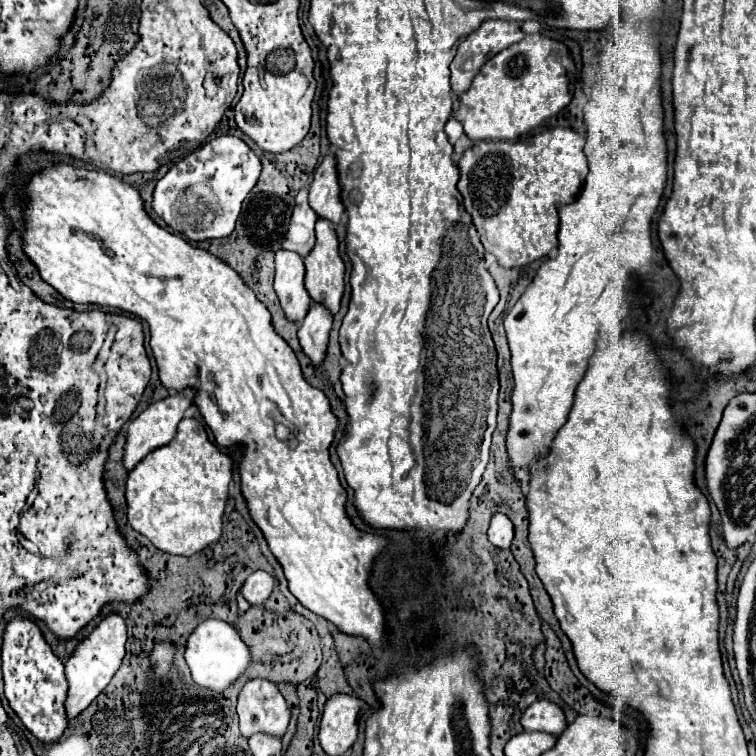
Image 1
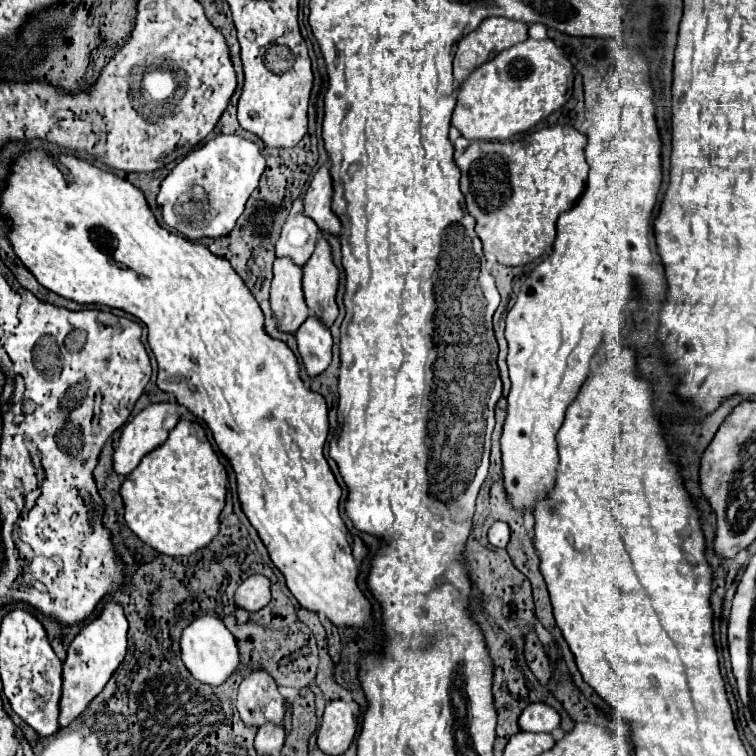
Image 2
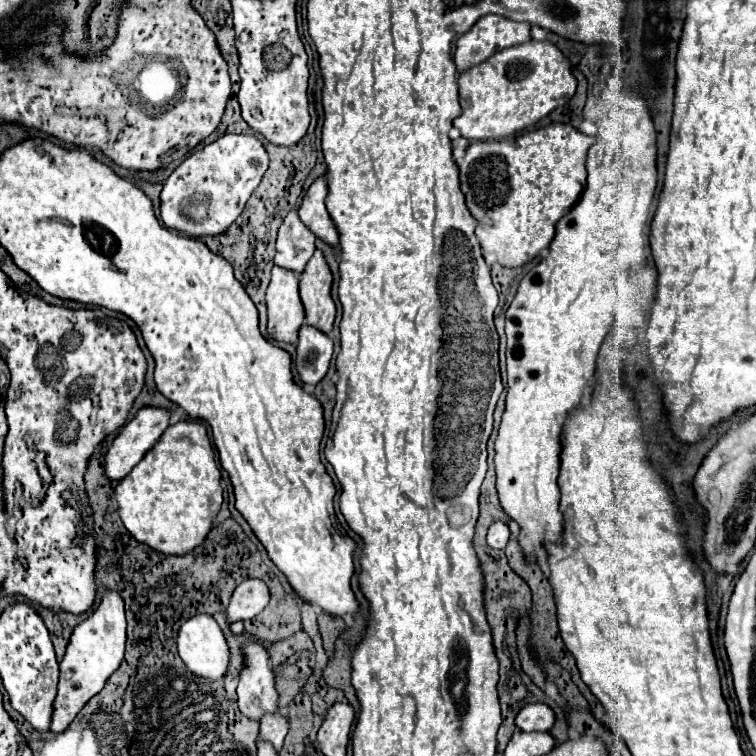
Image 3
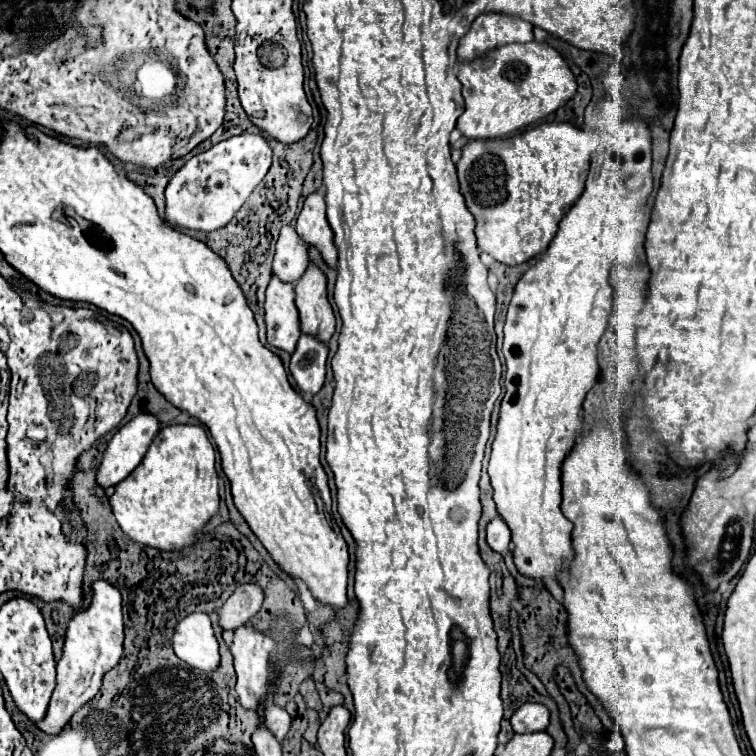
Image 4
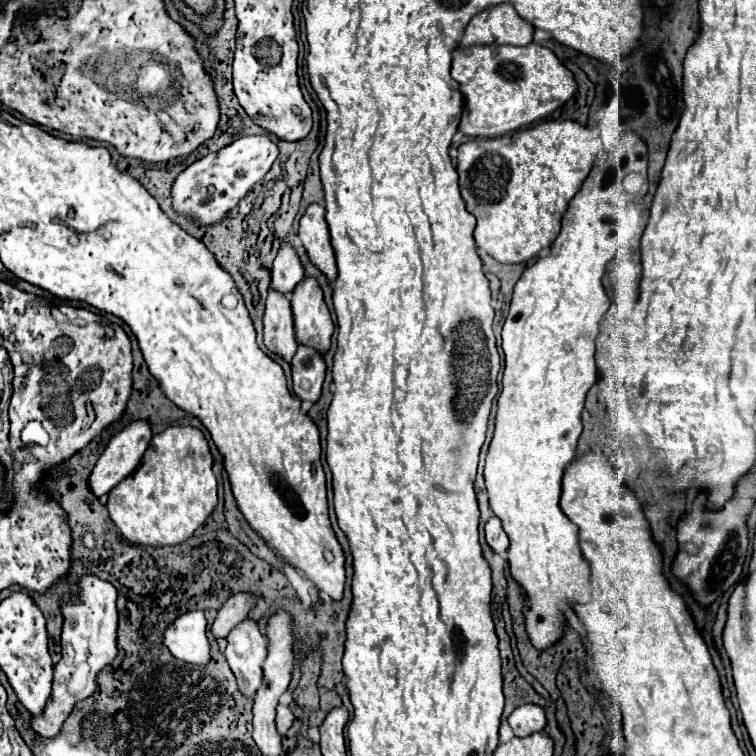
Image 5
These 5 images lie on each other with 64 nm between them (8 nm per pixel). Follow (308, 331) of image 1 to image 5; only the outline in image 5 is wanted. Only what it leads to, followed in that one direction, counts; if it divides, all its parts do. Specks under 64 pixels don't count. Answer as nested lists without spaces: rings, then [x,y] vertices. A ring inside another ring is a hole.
[[[298,346],[298,352],[292,360],[292,382],[294,382],[292,388],[302,402],[314,404],[320,400],[324,374],[326,374],[324,358],[312,348]]]

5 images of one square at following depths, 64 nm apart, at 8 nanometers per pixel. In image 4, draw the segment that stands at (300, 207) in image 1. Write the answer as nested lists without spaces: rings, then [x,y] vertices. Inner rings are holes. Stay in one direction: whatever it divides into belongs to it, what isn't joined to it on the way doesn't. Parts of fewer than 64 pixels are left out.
[[[292,224],[284,226],[276,244],[276,256],[274,256],[274,268],[272,268],[274,276],[284,280],[286,284],[296,284],[308,268],[306,248],[308,246],[296,234],[294,226]]]

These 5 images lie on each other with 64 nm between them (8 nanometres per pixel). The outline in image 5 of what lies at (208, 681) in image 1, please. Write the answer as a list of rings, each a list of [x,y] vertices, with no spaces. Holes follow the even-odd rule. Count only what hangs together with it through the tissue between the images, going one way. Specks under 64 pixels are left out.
[[[194,610],[176,618],[164,630],[162,642],[174,658],[190,664],[206,664],[210,660],[210,644],[206,638],[204,612]]]

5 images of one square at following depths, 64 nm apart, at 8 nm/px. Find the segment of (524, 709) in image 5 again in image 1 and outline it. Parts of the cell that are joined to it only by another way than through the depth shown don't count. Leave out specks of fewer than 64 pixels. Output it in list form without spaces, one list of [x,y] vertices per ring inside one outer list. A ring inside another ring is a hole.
[[[538,700],[524,710],[520,724],[524,726],[524,730],[540,730],[558,736],[566,728],[566,718],[564,712],[550,700]]]

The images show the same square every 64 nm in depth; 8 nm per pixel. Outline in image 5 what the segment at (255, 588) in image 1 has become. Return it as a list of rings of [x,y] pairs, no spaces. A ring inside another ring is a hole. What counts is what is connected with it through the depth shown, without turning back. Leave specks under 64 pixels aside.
[[[250,594],[230,596],[230,600],[218,610],[218,614],[216,614],[216,618],[214,618],[212,626],[210,626],[212,636],[216,640],[226,638],[228,632],[248,616],[250,608],[254,608],[254,596],[250,596]]]

